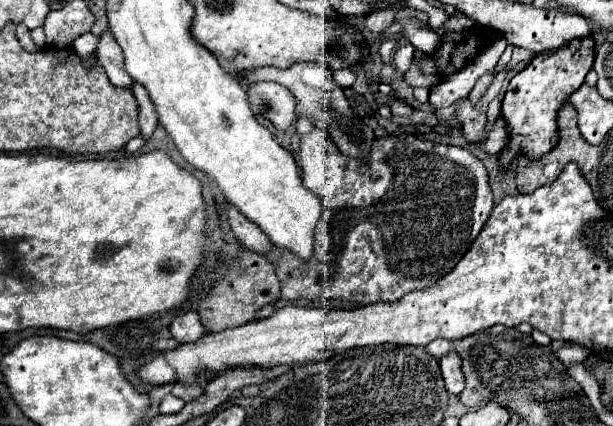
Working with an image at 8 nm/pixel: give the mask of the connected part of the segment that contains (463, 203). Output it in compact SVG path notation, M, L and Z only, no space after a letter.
M315 126L311 132L301 136L301 146L299 148L301 148L299 156L301 156L303 186L307 190L315 192L315 196L319 196L319 200L323 202L323 208L327 212L321 214L319 224L315 228L315 252L313 252L311 260L303 262L297 256L291 256L291 252L283 252L279 268L277 268L277 276L281 280L281 298L283 300L341 298L341 300L349 300L349 302L355 302L355 304L361 304L361 306L375 304L375 302L389 302L389 304L393 304L393 302L401 300L403 294L413 292L413 290L429 288L439 278L443 278L447 272L451 272L455 268L455 264L463 258L463 254L469 250L469 246L473 244L473 240L477 238L477 234L481 232L483 224L487 222L487 218L489 218L489 214L493 210L493 194L491 194L491 188L489 188L487 170L485 170L483 162L473 152L469 152L465 148L447 146L447 144L433 144L431 140L425 140L425 138L413 136L413 134L389 134L389 136L383 136L379 140L375 140L373 152L369 156L369 164L359 164L359 160L347 160L347 156L343 156L335 148L335 142L329 138L327 130L319 128L319 126Z

